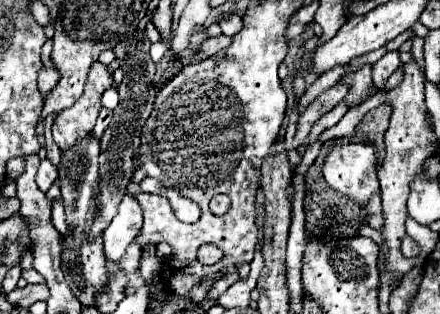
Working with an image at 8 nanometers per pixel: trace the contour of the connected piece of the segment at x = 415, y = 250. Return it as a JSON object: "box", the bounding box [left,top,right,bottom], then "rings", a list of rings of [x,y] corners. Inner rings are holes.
{"box":[401,236,419,258],"rings":[[[405,236],[403,244],[401,244],[401,250],[403,250],[405,258],[415,258],[419,254],[419,244],[411,236]]]}

